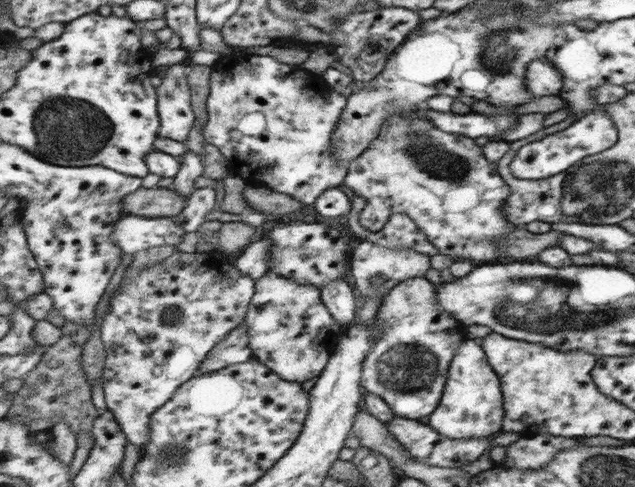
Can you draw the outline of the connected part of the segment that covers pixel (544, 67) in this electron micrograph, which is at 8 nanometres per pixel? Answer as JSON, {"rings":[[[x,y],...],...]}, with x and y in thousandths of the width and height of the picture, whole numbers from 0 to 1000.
{"rings":[[[846,123],[836,127],[828,144],[827,170],[828,185],[835,185],[841,199],[879,195],[888,175],[888,160],[865,123]]]}

